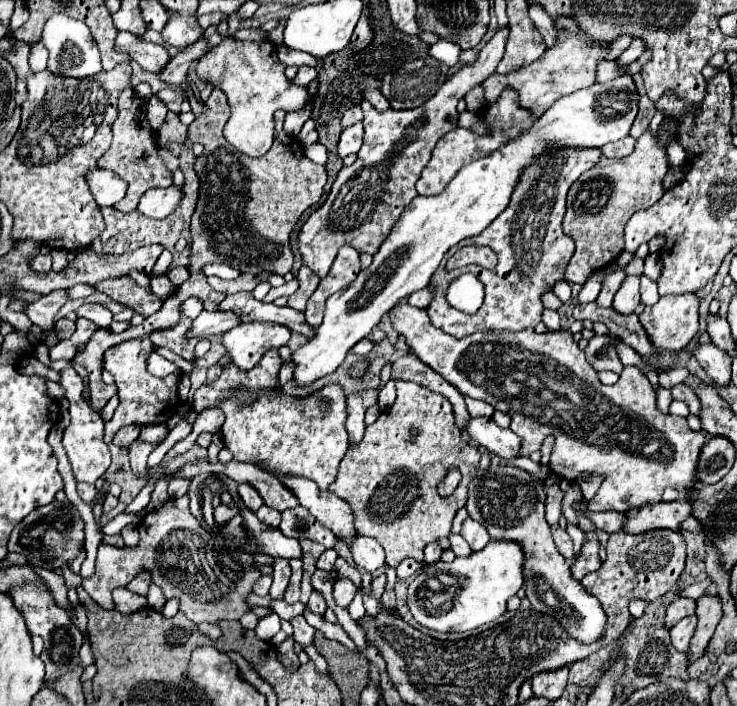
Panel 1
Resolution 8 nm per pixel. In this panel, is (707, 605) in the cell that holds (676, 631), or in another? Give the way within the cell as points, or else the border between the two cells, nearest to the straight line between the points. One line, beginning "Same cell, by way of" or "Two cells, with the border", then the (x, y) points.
Two cells, with the border (688, 653), (690, 643), (692, 642), (694, 636), (694, 631), (697, 629), (698, 616), (696, 614)

